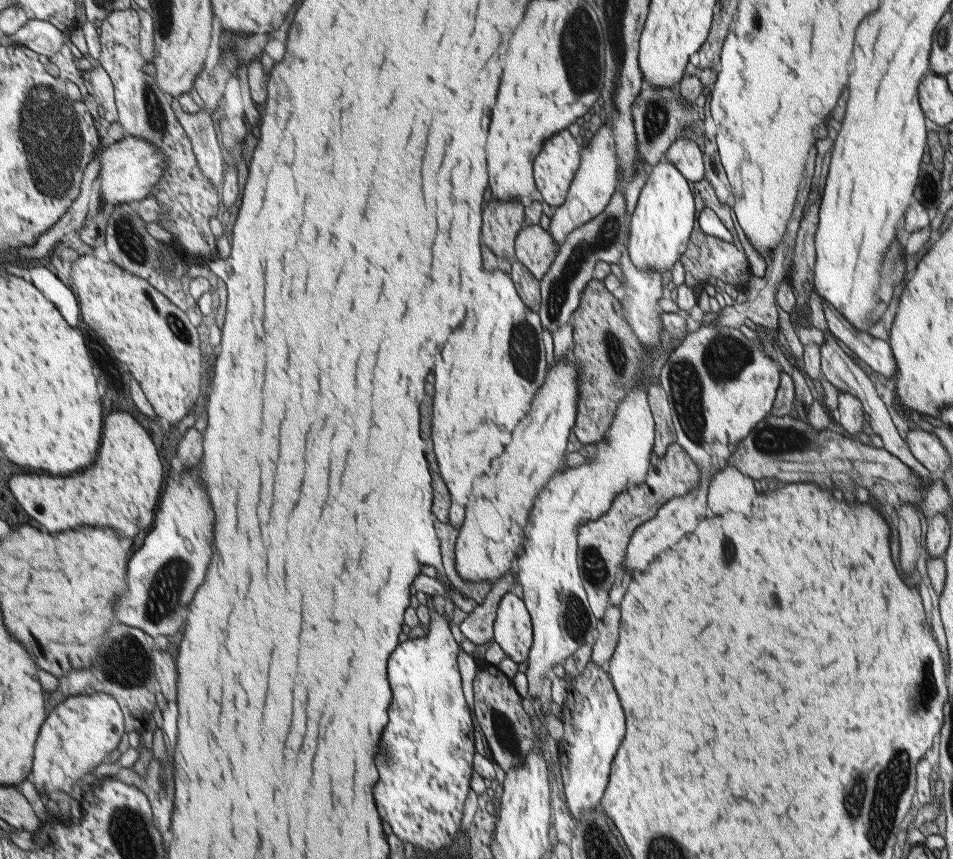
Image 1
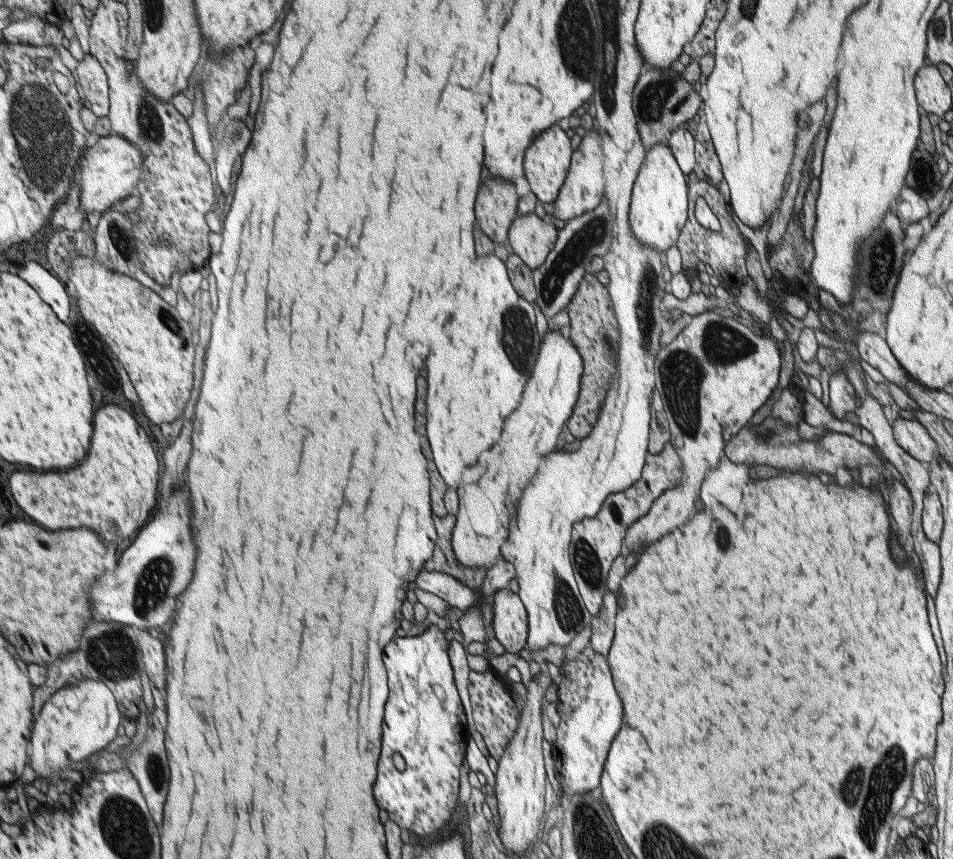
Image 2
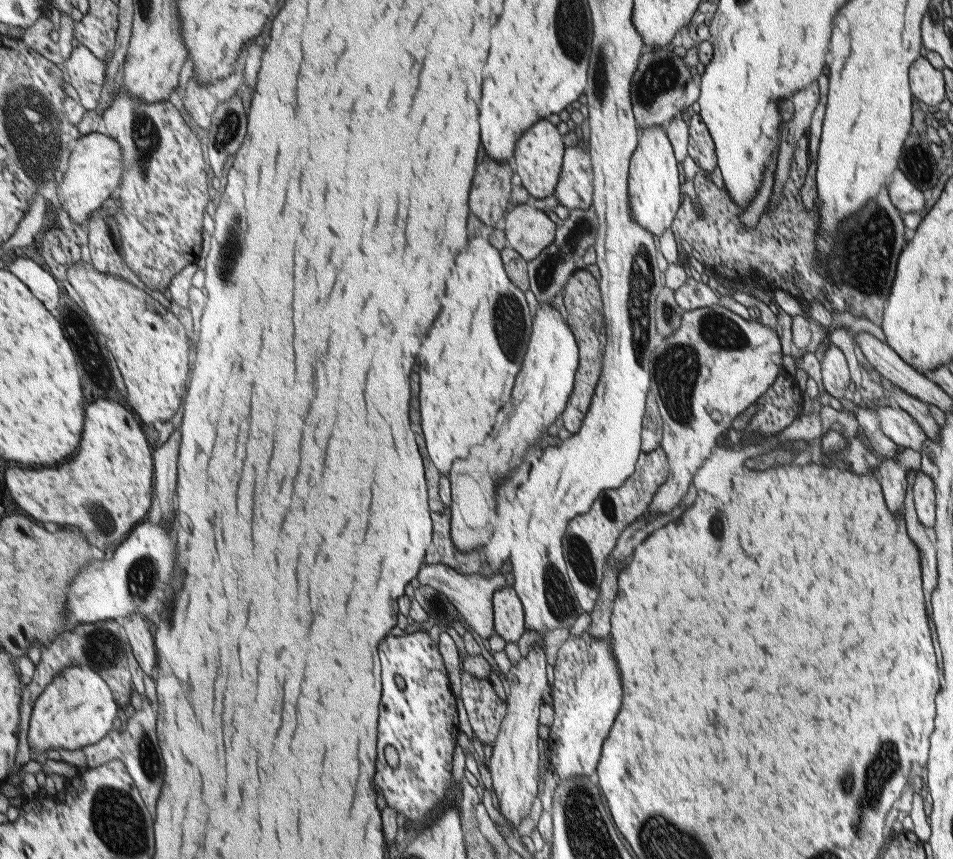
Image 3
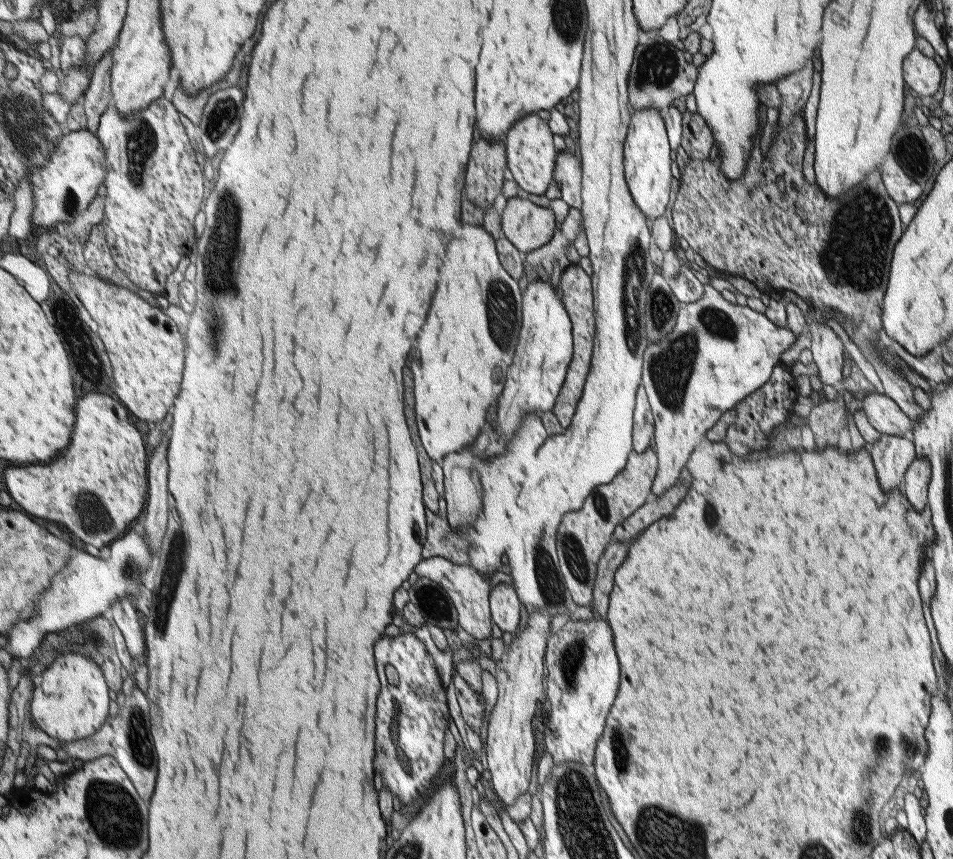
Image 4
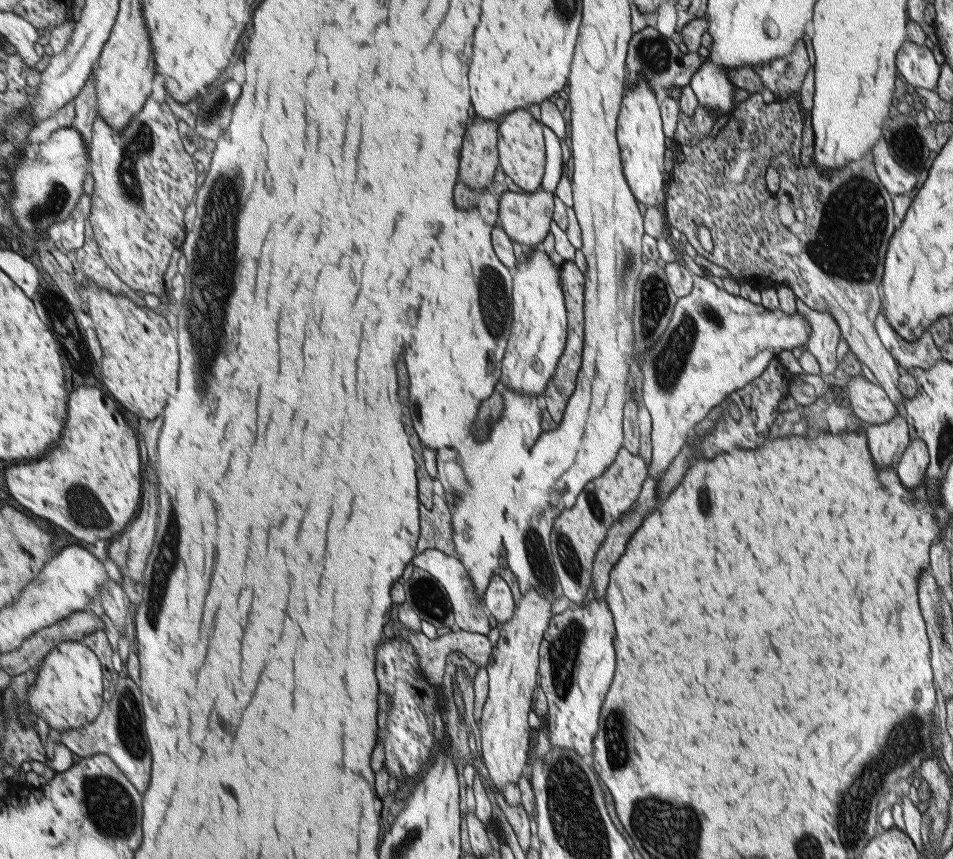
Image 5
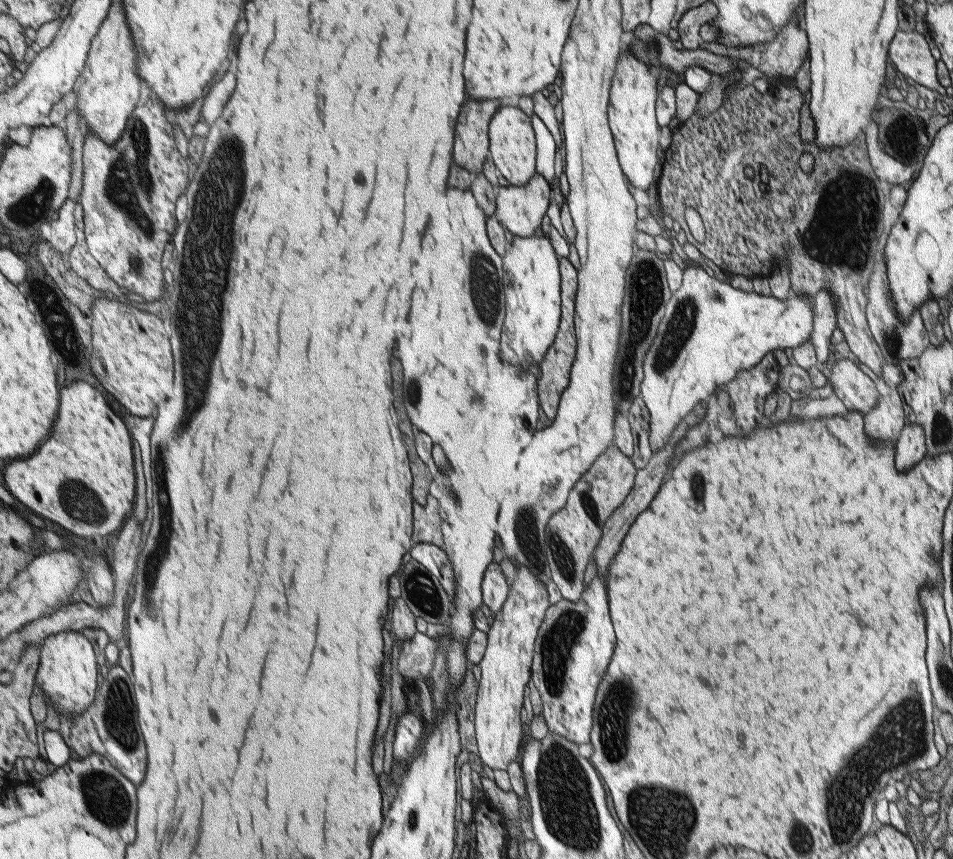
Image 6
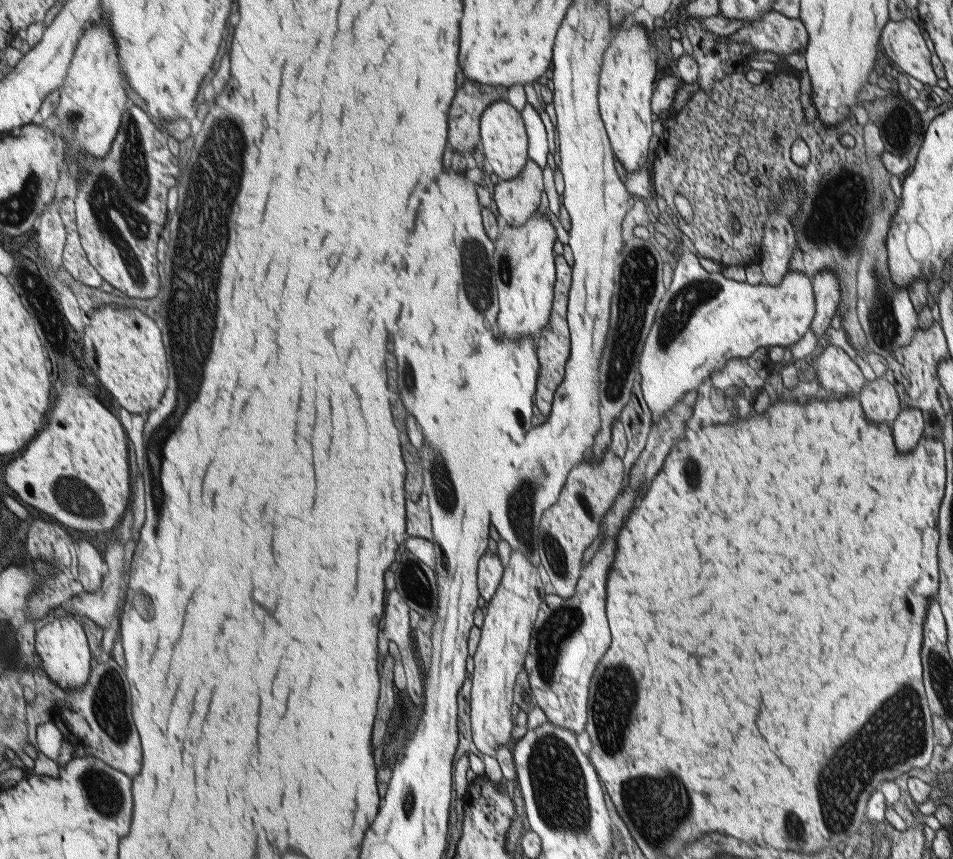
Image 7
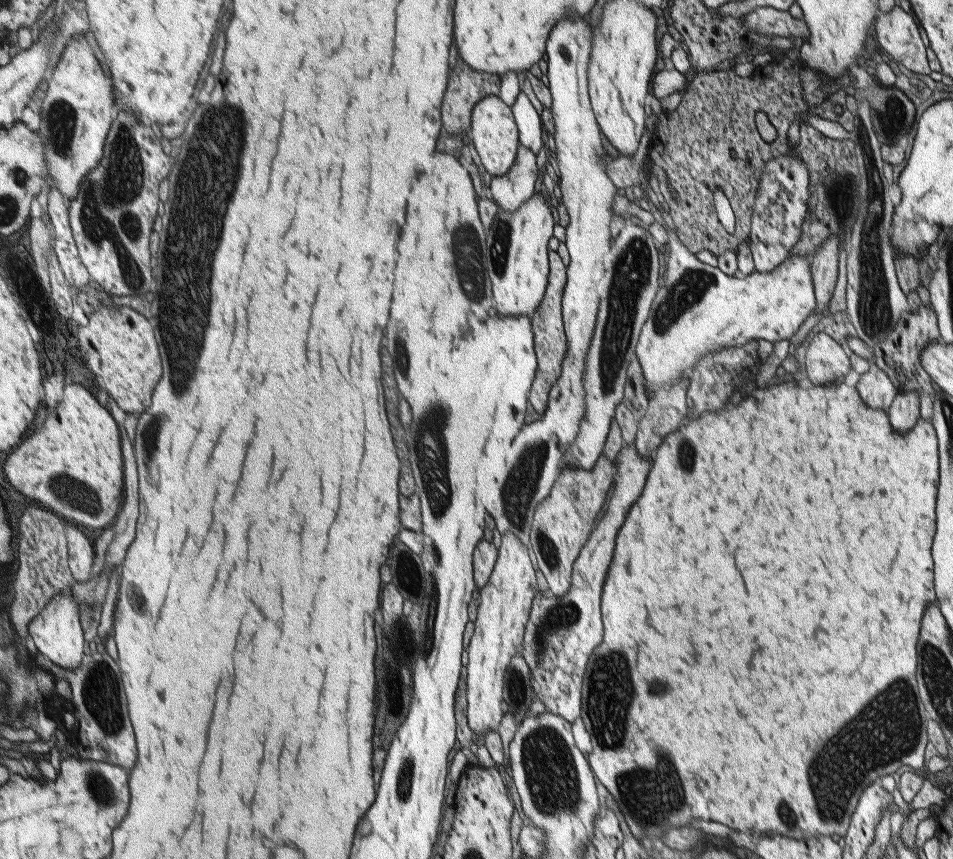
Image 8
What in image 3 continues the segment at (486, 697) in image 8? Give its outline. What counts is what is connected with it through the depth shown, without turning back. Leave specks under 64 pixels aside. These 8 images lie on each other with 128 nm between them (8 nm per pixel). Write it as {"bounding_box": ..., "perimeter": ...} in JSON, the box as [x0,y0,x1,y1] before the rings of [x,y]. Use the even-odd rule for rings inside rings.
{"bounding_box":[488,644,550,828],"perimeter":[[[535,644],[529,648],[528,655],[512,665],[506,673],[507,713],[502,719],[493,753],[488,768],[492,772],[493,791],[499,801],[499,811],[507,822],[518,828],[523,816],[530,814],[532,803],[538,796],[538,778],[540,778],[540,754],[538,754],[540,706],[546,704],[544,696],[550,696],[548,679],[546,678],[546,655],[540,646]]]}

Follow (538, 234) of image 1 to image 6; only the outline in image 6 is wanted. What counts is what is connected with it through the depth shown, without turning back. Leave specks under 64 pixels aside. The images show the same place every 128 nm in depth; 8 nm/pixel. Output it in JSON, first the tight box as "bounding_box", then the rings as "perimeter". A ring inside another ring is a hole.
{"bounding_box":[494,174,550,238],"perimeter":[[[535,174],[524,186],[509,185],[497,189],[496,195],[496,215],[494,218],[500,222],[504,228],[508,228],[512,234],[526,238],[534,236],[534,232],[540,228],[542,218],[548,210],[550,204],[550,186],[540,174]]]}

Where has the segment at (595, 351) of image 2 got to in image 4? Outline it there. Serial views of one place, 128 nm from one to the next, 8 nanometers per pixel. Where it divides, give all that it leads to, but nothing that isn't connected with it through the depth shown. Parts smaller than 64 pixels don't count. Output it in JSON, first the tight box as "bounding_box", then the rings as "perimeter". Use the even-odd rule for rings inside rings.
{"bounding_box":[552,264,596,429],"perimeter":[[[569,264],[564,265],[564,271],[561,274],[561,281],[559,284],[561,290],[561,297],[564,300],[567,313],[569,314],[572,323],[573,334],[573,357],[570,361],[566,378],[562,388],[560,389],[556,404],[552,412],[560,421],[564,429],[572,424],[572,418],[575,417],[576,410],[578,409],[579,402],[584,390],[586,377],[590,372],[591,358],[594,348],[594,335],[596,332],[595,310],[594,310],[594,297],[591,275],[589,275],[580,265]]]}

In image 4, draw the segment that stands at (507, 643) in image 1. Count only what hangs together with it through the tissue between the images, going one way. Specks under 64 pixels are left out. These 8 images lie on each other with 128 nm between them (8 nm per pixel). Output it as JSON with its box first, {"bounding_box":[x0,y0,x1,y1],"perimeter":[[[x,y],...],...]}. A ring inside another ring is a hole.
{"bounding_box":[489,582,520,632],"perimeter":[[[501,582],[489,594],[493,624],[503,632],[516,632],[520,622],[520,602],[512,585]]]}

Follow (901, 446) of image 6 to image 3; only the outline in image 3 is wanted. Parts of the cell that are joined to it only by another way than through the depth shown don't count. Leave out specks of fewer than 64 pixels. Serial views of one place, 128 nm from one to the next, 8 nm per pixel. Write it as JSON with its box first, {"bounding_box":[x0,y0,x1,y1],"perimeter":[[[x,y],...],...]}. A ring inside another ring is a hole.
{"bounding_box":[912,471,936,532],"perimeter":[[[917,471],[916,481],[912,487],[915,509],[920,522],[931,532],[936,520],[936,495],[935,485],[926,473]]]}

